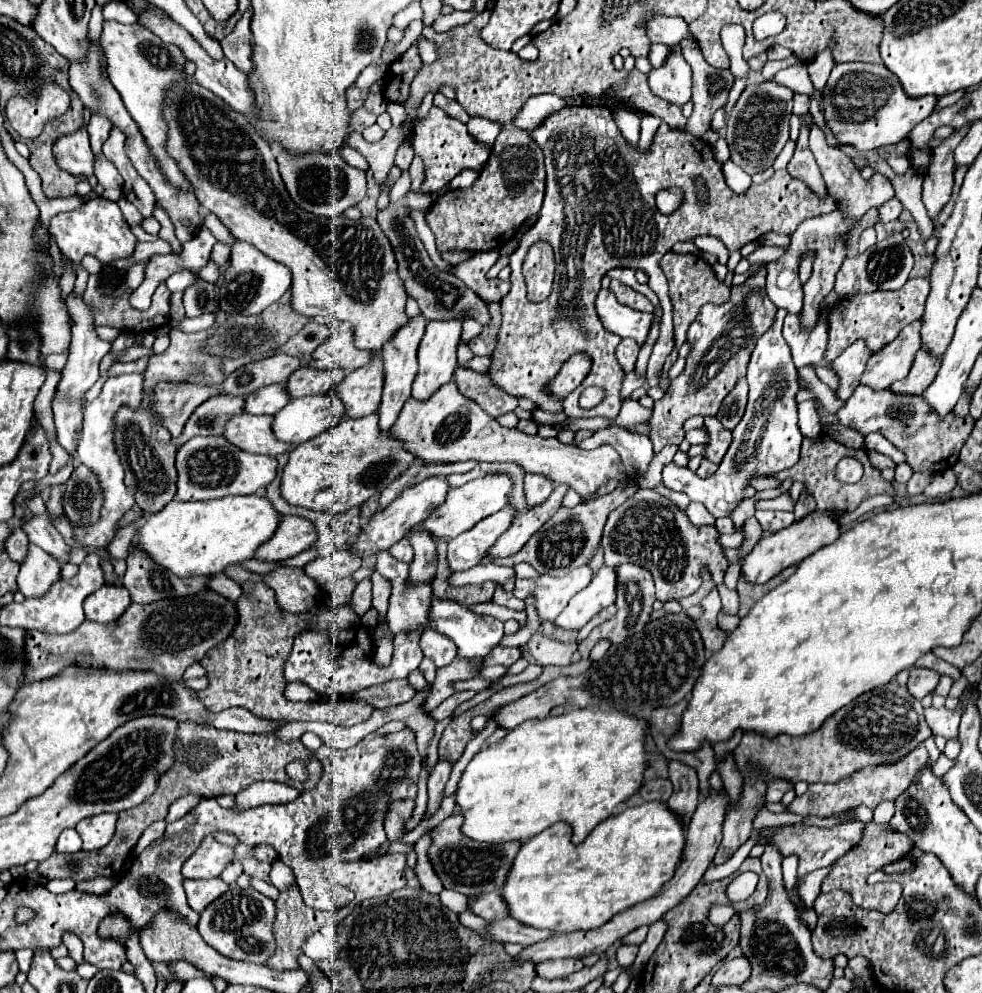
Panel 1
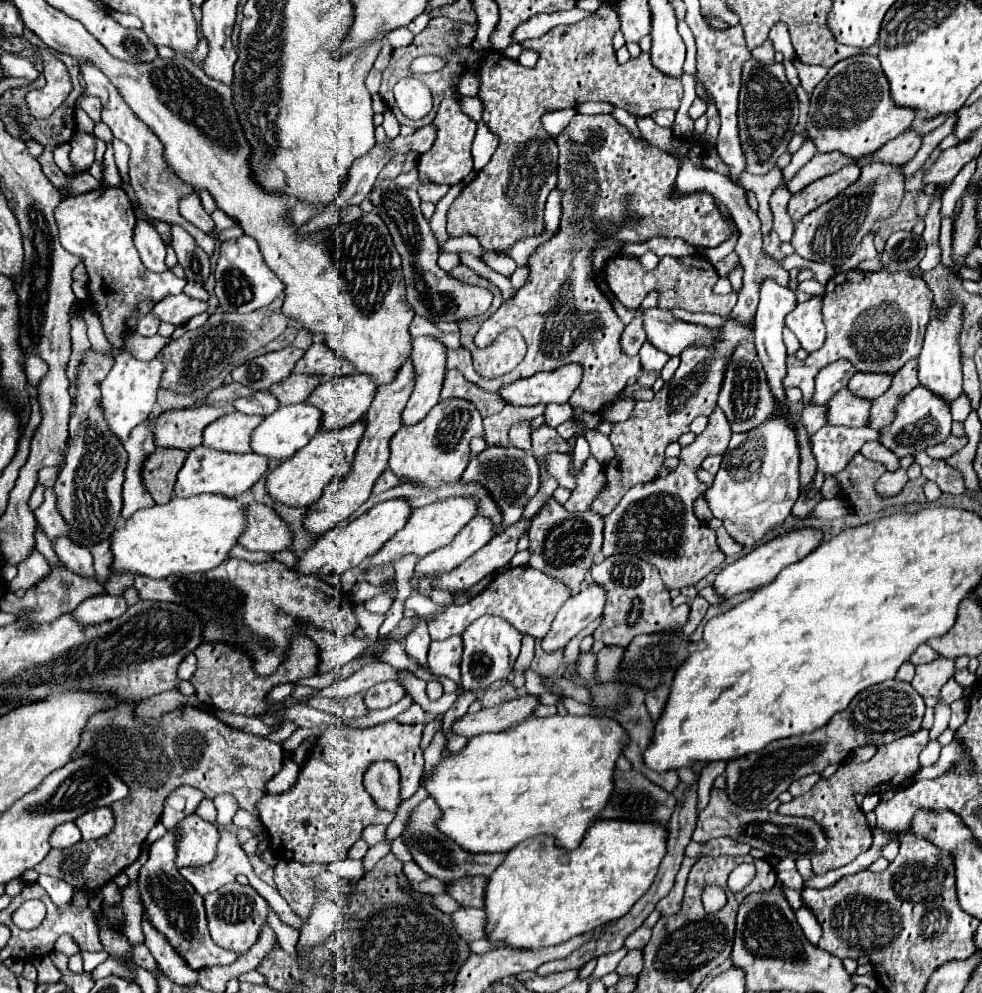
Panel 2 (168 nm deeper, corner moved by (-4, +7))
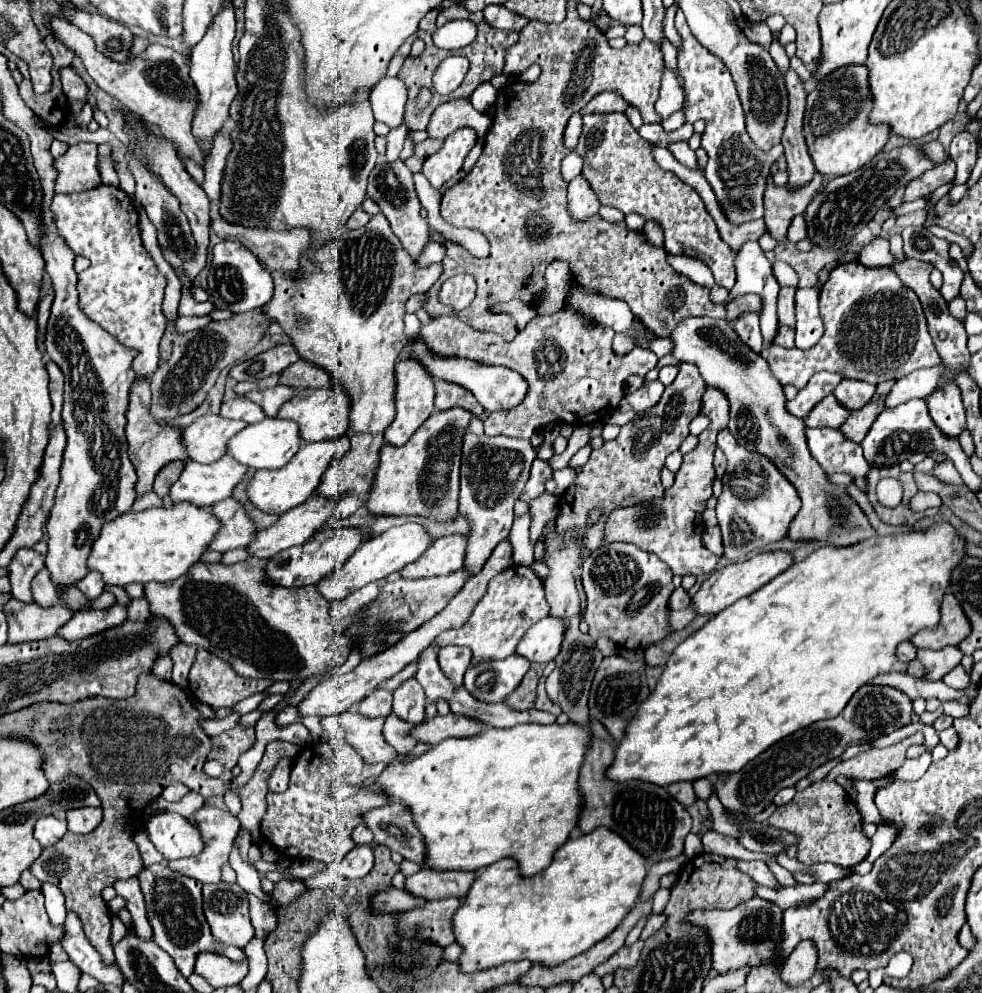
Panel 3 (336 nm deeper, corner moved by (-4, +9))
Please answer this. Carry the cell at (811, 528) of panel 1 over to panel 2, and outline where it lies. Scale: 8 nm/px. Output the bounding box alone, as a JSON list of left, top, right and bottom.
[713,527,823,597]

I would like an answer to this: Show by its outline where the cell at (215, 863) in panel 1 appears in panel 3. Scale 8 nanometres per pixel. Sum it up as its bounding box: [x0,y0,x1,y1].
[145,811,203,861]

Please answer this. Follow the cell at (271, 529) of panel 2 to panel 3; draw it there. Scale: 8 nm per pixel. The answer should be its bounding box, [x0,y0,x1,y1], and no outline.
[207,497,257,553]

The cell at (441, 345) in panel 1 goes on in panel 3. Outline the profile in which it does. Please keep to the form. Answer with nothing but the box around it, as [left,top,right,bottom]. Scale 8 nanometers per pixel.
[385,359,435,447]

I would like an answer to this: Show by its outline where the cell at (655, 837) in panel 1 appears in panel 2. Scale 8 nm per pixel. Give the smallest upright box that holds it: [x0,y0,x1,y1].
[485,819,669,949]

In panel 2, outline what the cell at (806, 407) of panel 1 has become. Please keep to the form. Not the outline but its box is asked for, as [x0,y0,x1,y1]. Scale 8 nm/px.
[785,271,933,403]

